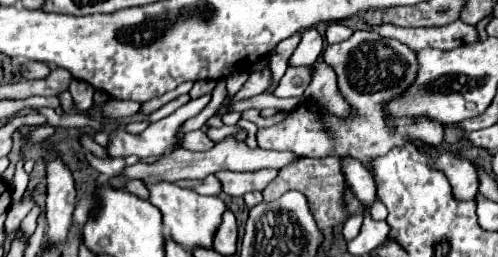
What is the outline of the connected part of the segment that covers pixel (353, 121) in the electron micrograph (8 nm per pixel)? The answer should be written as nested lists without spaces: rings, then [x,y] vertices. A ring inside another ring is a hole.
[[[364,29],[364,31],[354,31],[354,35],[342,43],[328,45],[322,53],[322,59],[334,69],[334,73],[338,77],[338,91],[348,101],[352,113],[348,117],[336,117],[336,115],[328,113],[318,101],[314,101],[314,99],[304,101],[282,123],[258,129],[258,133],[256,133],[258,147],[278,149],[278,151],[296,151],[300,157],[328,157],[328,155],[342,157],[342,155],[348,155],[348,157],[360,159],[360,163],[368,171],[372,171],[372,167],[368,167],[368,163],[374,157],[386,155],[388,149],[392,149],[400,143],[408,143],[410,139],[412,141],[420,139],[424,143],[442,143],[444,137],[442,137],[440,123],[416,123],[416,127],[392,127],[392,123],[384,123],[384,119],[380,119],[380,103],[384,103],[384,99],[392,99],[392,95],[396,95],[396,91],[404,91],[404,87],[408,87],[408,83],[412,83],[412,77],[416,77],[416,53],[408,51],[408,47],[402,47],[402,43],[398,43],[394,39],[380,37],[378,31]]]

